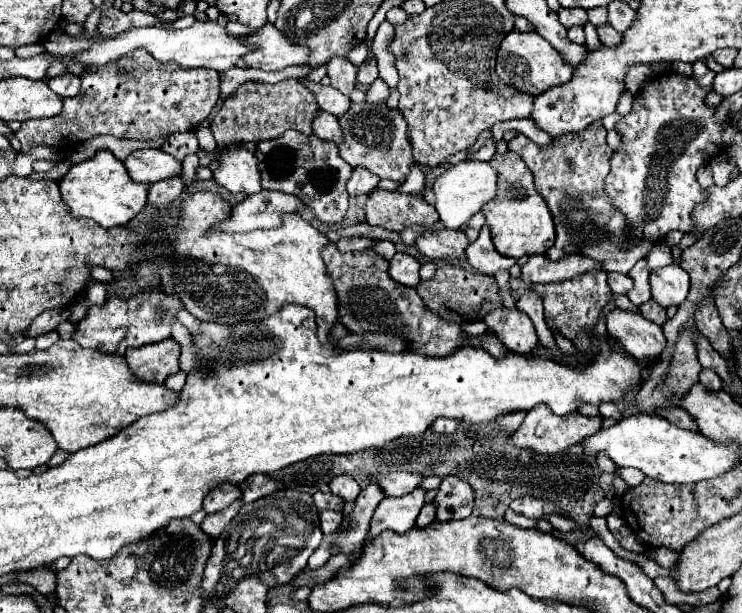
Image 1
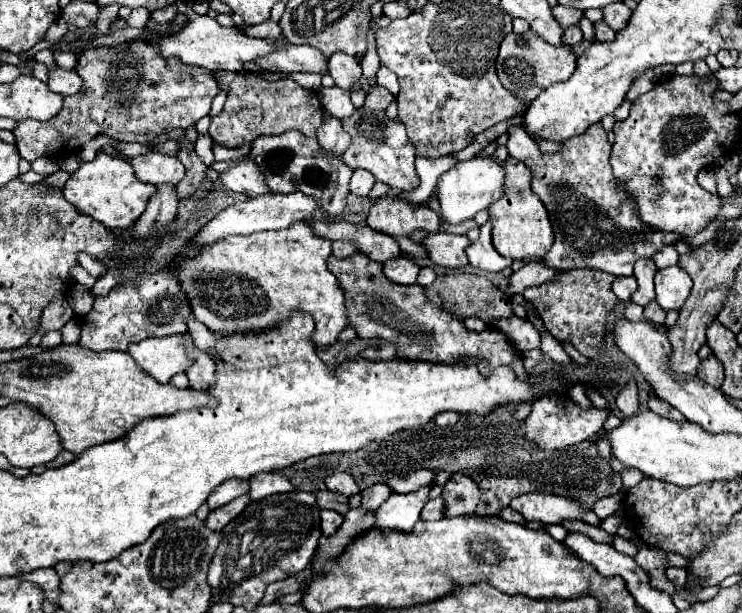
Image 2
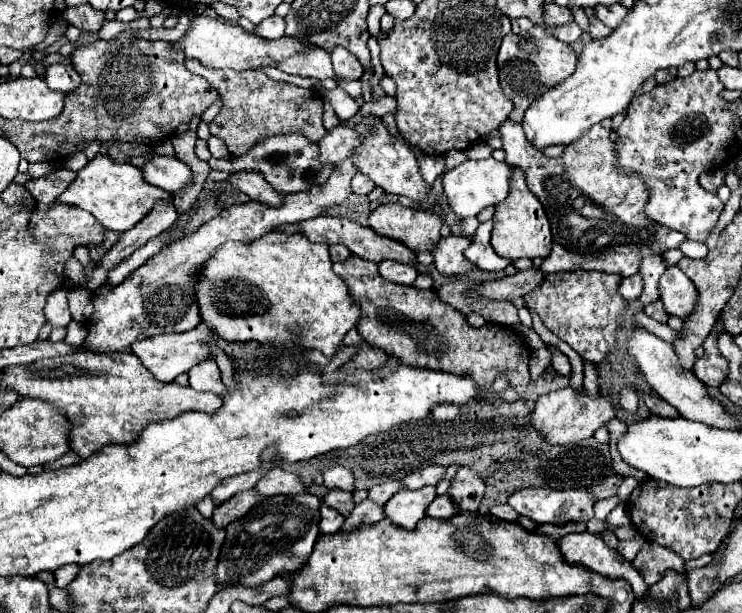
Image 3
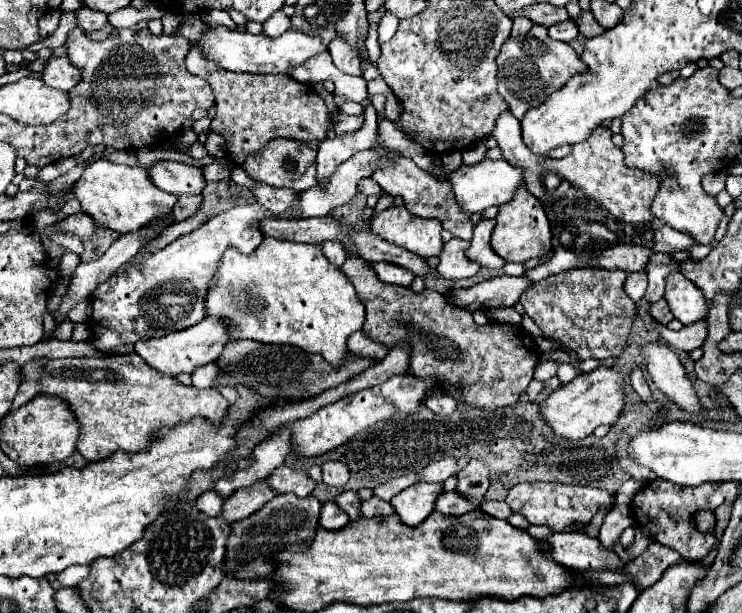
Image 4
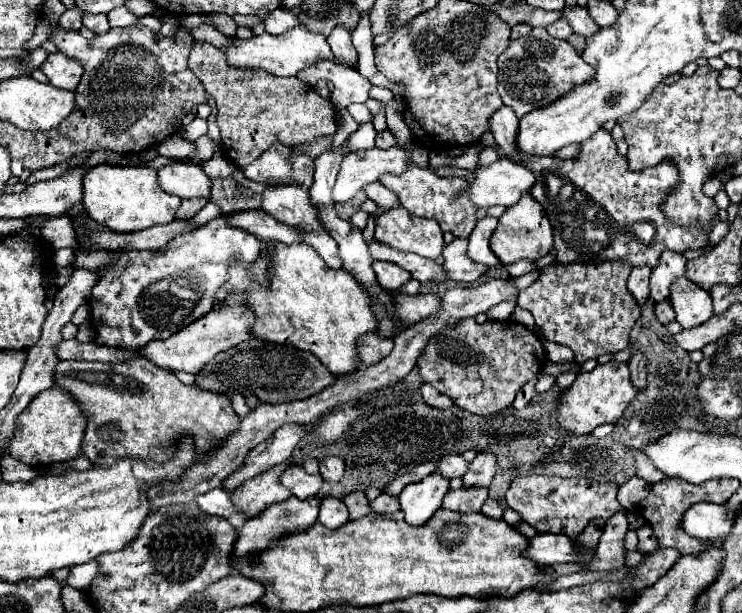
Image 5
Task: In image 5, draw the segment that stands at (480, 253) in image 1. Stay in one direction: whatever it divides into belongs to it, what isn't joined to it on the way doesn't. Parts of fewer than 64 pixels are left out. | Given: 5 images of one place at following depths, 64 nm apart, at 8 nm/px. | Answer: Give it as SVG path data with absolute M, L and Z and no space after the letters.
M490 216L478 220L478 224L476 224L476 228L474 228L472 236L470 236L470 246L468 246L468 256L474 262L486 264L486 266L500 266L500 260L496 260L494 252L488 246L496 224L498 224L498 220L490 218Z

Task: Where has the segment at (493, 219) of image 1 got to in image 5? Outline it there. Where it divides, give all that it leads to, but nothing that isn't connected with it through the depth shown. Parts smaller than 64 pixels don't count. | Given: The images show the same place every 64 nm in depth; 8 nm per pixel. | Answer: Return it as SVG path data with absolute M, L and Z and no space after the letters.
M524 192L524 196L516 204L506 208L506 212L498 220L498 228L494 230L494 234L490 238L490 248L504 266L524 260L524 258L538 260L538 258L546 256L552 250L552 246L554 244L552 244L550 220L548 220L544 208L540 206L540 202L536 202L528 192Z

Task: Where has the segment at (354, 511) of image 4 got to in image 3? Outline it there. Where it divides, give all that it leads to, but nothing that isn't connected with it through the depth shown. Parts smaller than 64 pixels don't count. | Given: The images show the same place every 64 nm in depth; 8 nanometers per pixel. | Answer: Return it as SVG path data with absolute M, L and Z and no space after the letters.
M330 490L324 498L322 498L322 504L338 510L342 516L348 516L354 508L354 502L352 502L352 494L350 492L340 492L340 490Z

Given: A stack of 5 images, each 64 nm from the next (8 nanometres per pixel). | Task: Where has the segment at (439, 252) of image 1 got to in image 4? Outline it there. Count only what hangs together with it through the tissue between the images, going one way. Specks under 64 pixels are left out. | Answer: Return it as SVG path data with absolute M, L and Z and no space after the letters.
M450 238L448 242L444 242L442 252L438 254L438 274L444 278L470 278L474 276L480 266L472 260L466 258L466 248L468 248L468 240L462 238Z

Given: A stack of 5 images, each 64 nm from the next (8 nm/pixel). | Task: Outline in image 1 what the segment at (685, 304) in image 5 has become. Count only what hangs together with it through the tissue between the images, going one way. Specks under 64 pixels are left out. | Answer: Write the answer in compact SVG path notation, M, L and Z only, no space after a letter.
M670 264L652 270L650 286L652 286L652 298L664 308L668 308L672 304L682 304L686 300L690 278L688 272L684 272L684 268L680 268L678 264Z

